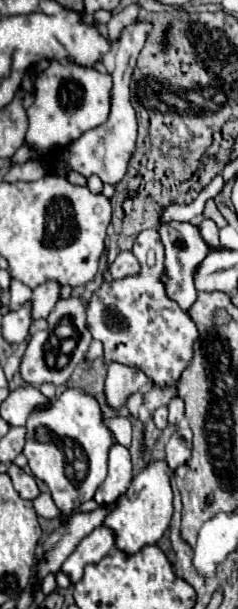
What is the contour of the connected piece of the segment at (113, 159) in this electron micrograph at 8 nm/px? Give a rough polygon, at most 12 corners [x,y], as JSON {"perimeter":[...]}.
{"perimeter":[[151,24],[123,30],[111,114],[65,152],[85,178],[119,184],[135,150],[129,80]]}

